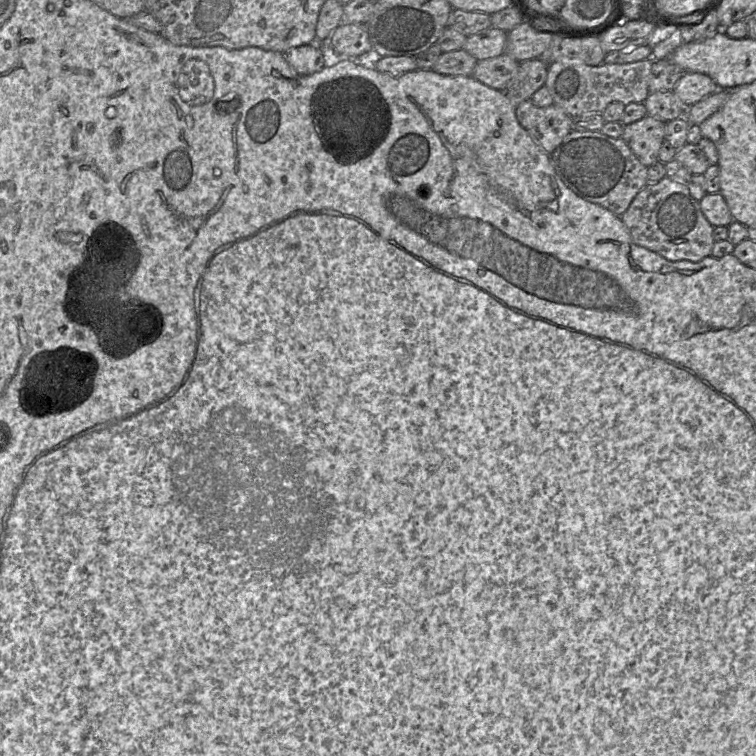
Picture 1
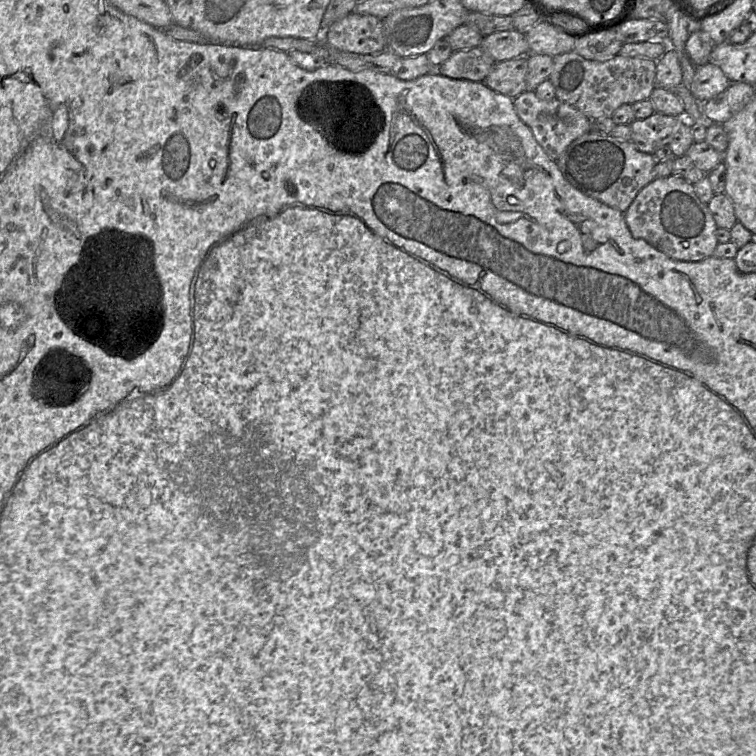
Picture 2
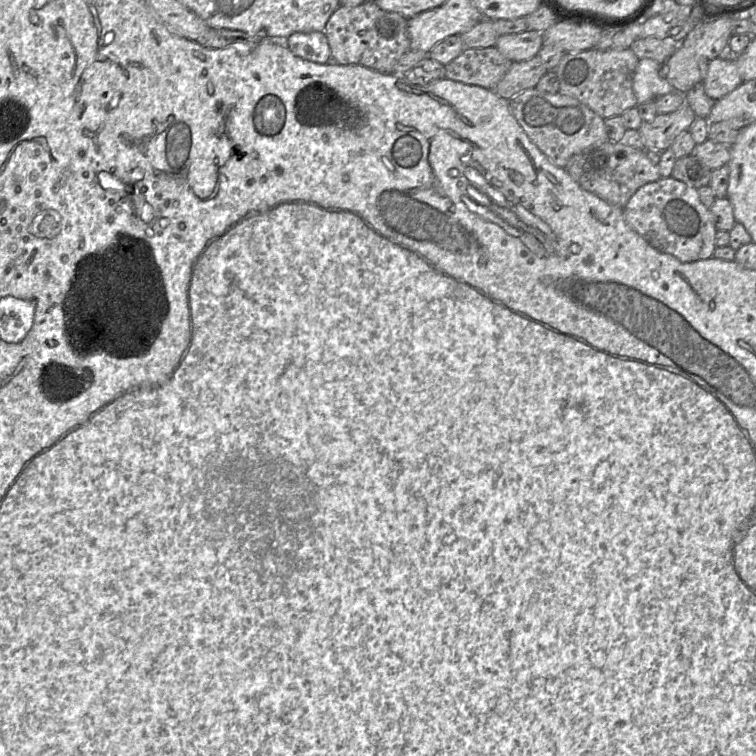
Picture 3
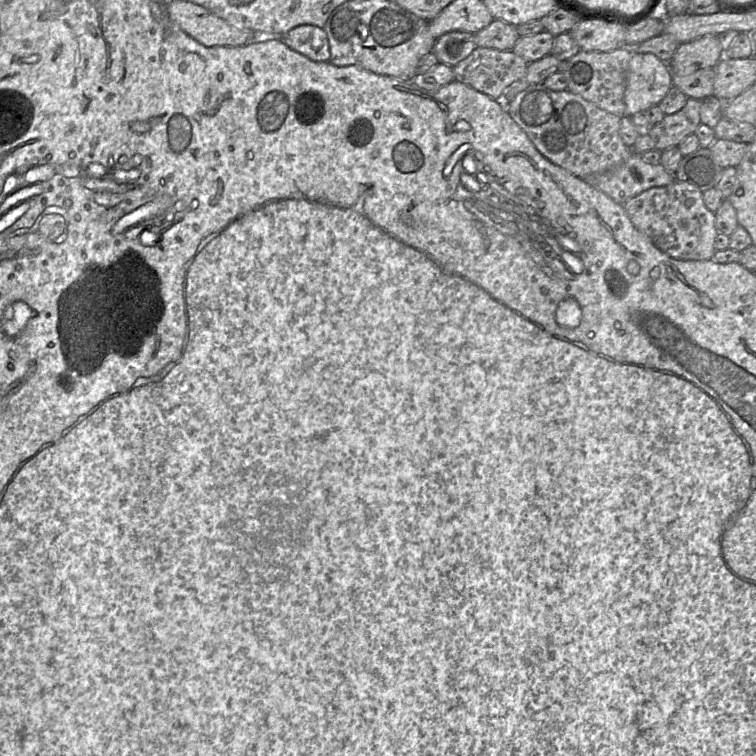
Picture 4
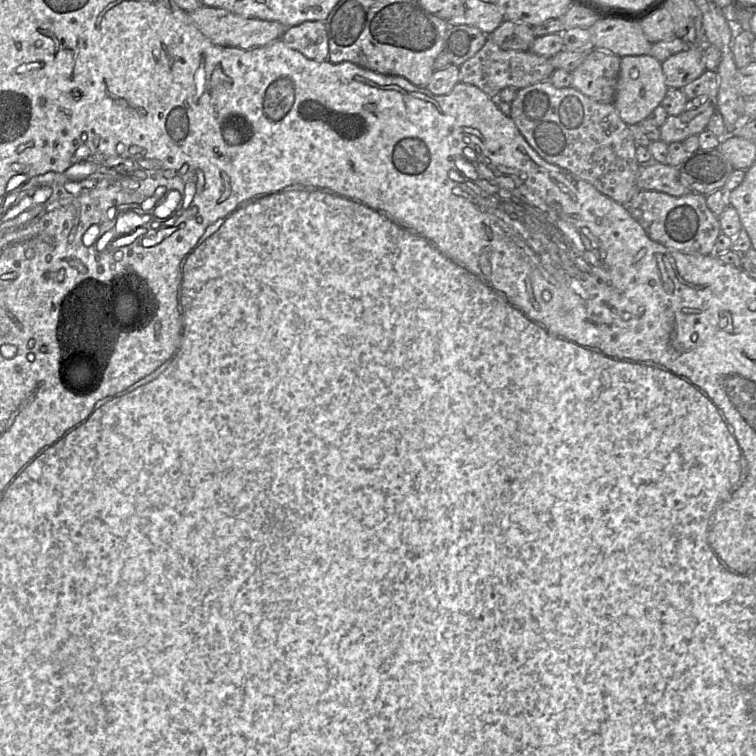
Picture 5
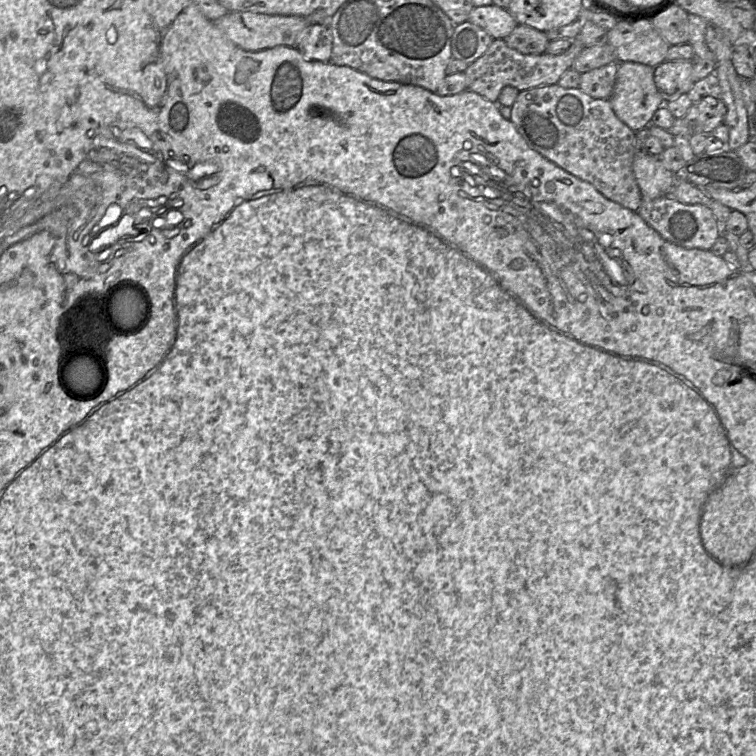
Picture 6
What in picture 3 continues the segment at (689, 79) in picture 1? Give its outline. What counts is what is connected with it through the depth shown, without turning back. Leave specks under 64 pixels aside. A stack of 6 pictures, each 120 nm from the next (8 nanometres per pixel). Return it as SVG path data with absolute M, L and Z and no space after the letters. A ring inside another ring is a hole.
M724 55L710 61L702 85L706 95L717 101L731 93L742 83L735 56Z

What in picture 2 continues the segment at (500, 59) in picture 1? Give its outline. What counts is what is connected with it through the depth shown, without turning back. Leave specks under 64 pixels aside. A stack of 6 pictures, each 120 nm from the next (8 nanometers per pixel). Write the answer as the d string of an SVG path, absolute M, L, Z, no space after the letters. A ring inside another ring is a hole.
M527 56L497 62L483 83L500 94L516 98L526 91Z

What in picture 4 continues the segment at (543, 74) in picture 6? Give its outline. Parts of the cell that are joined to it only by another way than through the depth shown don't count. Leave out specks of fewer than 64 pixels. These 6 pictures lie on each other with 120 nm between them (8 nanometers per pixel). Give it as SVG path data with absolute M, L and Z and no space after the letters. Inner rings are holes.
M477 47L453 67L453 72L456 81L502 100L505 89L526 74L528 64L512 50Z

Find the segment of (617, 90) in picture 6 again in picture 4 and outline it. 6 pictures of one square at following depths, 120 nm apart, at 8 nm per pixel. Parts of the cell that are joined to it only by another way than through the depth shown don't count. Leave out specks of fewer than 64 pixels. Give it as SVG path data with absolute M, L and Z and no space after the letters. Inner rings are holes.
M634 52L628 66L626 116L657 106L672 86L672 71L668 63L652 53Z

